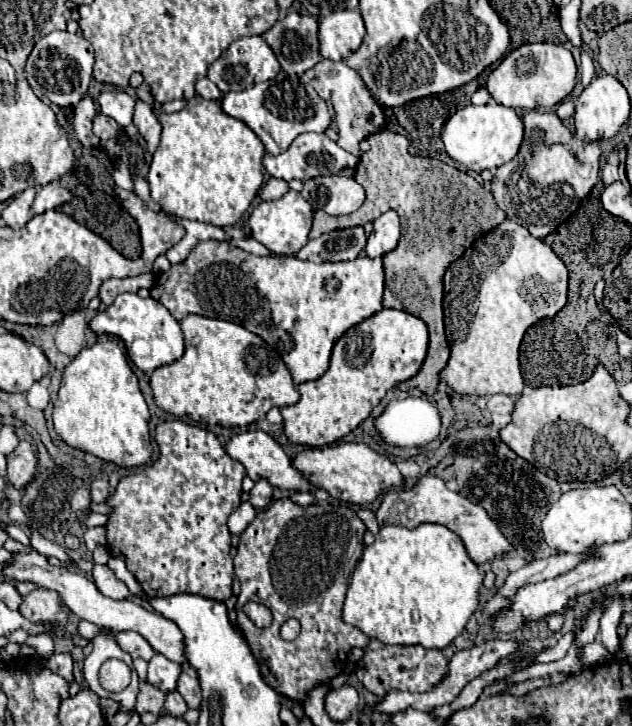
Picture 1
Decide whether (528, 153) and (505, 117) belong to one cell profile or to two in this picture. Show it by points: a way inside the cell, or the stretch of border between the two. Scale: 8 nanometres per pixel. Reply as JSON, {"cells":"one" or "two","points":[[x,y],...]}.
{"cells":"two","points":[[494,172],[499,166],[502,166],[503,164],[510,162],[517,155],[517,152],[519,151],[524,136],[524,126],[522,118]]}

